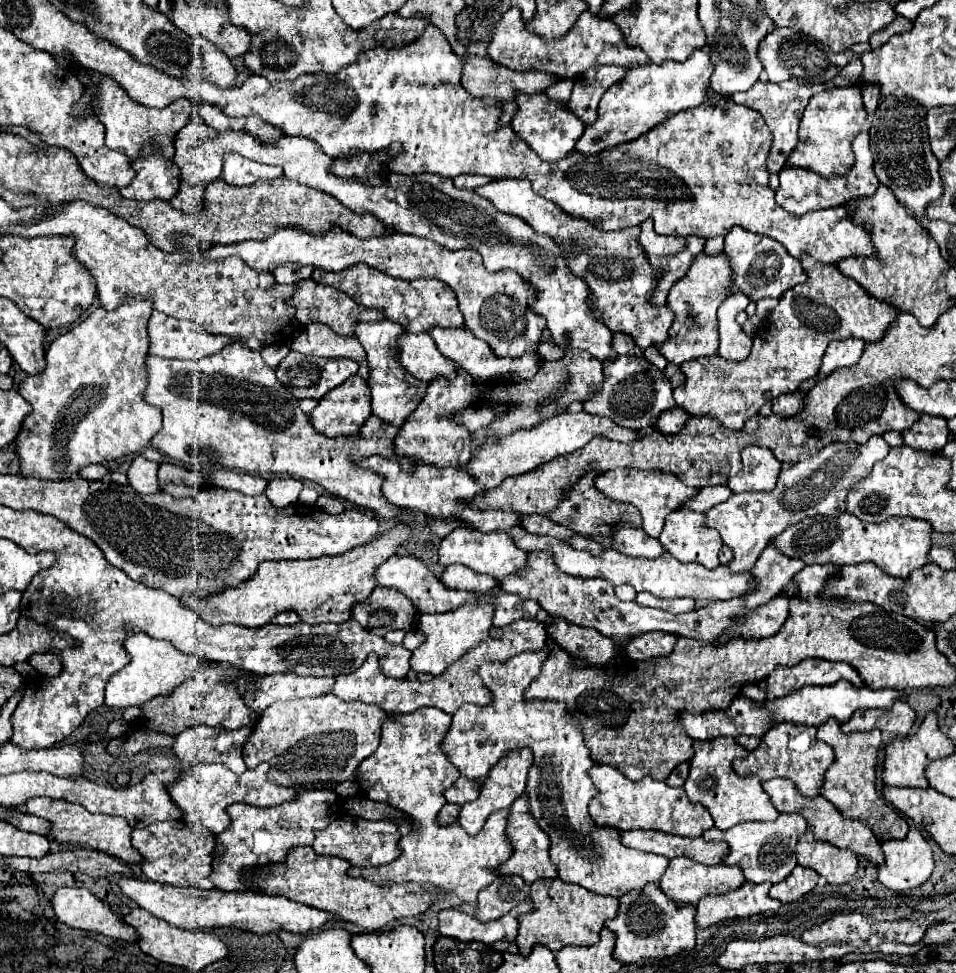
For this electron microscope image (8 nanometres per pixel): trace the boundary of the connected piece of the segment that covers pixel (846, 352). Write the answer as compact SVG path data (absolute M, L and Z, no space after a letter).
M849 339L849 341L833 341L829 343L825 355L823 355L823 365L821 365L821 373L817 375L817 379L807 381L805 385L801 385L801 391L811 389L817 381L825 379L829 373L833 373L839 367L851 367L859 361L861 353L863 353L865 343L857 341L857 339Z

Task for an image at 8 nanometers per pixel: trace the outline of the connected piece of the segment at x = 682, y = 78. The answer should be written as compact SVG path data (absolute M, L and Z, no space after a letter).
M707 47L697 49L683 63L665 61L665 65L651 63L645 67L633 67L623 81L607 89L599 103L599 117L595 125L585 129L575 151L583 155L597 155L609 147L637 139L673 113L701 105L705 101L705 89L709 87L709 73L713 73L713 65L709 61Z

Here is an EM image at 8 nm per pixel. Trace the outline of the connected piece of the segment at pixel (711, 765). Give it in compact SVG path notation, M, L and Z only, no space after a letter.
M717 737L715 741L695 741L693 757L689 763L689 777L683 785L691 803L701 803L713 817L717 829L729 829L743 821L775 821L779 817L771 797L763 791L761 781L741 779L733 773L731 761L743 751L733 737Z

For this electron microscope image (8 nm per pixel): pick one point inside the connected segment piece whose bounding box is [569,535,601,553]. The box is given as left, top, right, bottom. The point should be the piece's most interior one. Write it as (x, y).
(580, 542)

